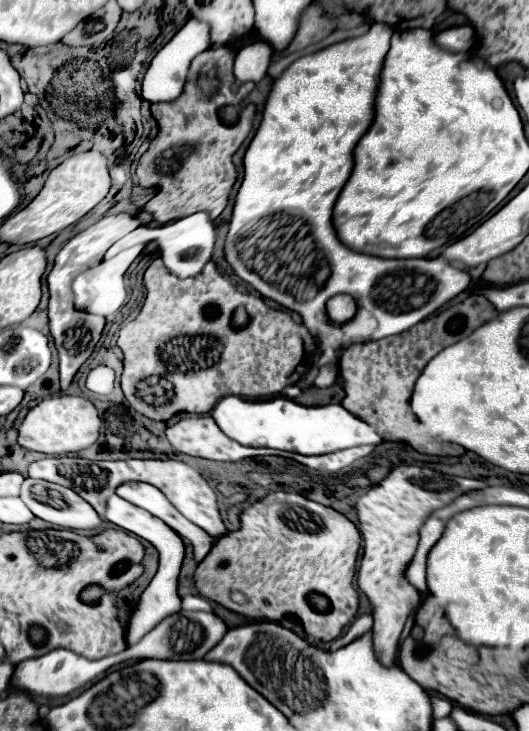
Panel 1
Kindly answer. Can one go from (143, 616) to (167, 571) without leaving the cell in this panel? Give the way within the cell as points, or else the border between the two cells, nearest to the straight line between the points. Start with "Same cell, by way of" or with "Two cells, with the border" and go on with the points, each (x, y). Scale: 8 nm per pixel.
Same cell, by way of (149, 602)

